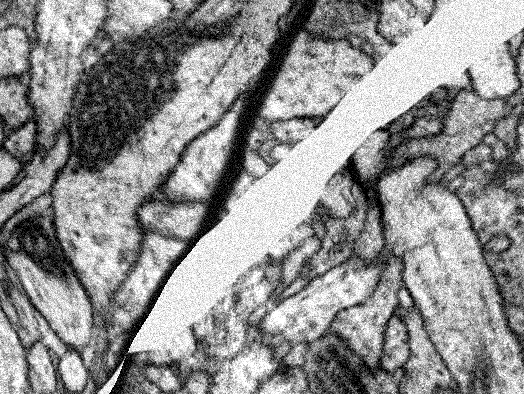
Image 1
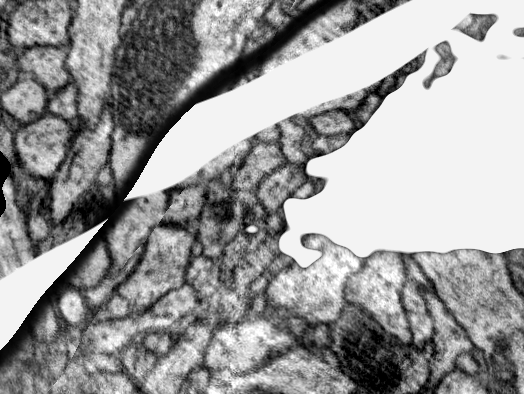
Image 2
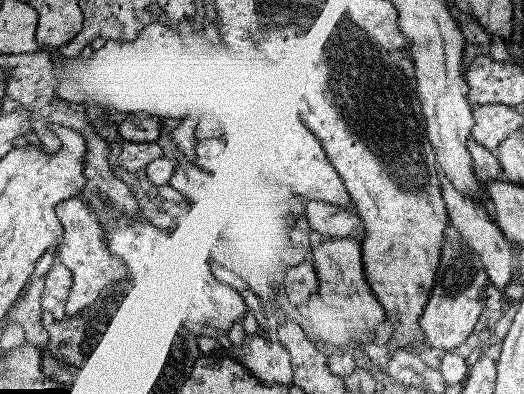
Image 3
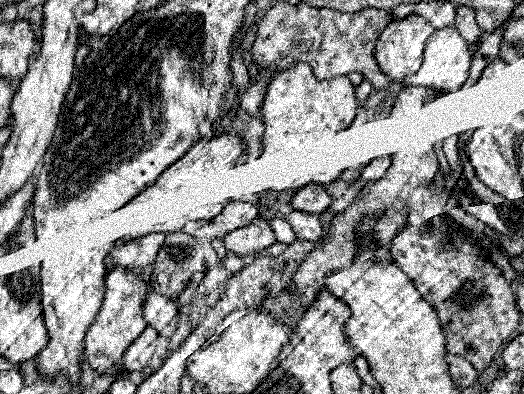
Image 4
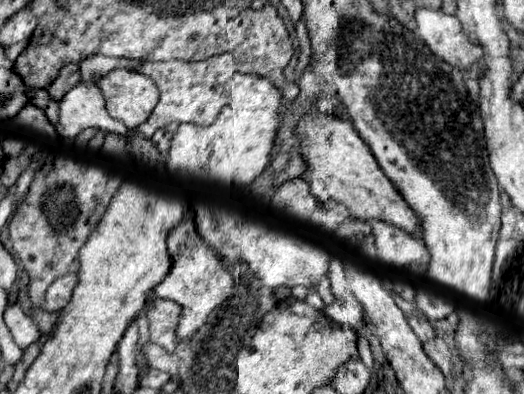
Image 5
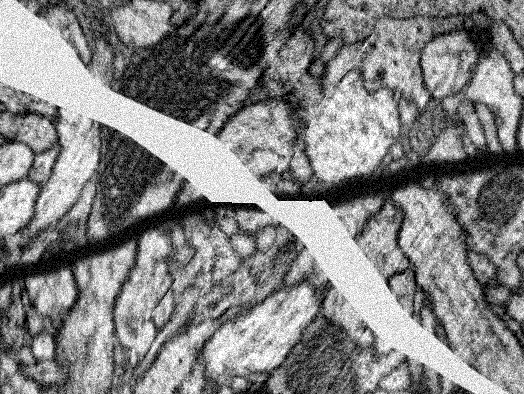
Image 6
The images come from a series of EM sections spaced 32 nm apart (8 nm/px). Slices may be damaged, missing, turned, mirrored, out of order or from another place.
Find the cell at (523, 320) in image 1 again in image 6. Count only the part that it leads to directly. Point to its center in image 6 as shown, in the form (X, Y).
(484, 271)

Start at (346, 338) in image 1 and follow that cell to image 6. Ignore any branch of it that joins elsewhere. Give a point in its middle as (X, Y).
(376, 253)

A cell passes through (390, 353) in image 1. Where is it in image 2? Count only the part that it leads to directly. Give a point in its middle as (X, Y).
(421, 328)

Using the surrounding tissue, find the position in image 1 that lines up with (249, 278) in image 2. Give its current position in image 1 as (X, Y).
(242, 314)

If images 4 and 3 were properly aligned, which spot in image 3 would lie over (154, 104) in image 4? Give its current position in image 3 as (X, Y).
(329, 82)

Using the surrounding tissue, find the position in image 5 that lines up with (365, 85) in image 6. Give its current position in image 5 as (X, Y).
(214, 120)

